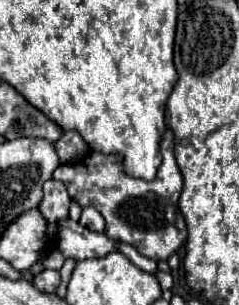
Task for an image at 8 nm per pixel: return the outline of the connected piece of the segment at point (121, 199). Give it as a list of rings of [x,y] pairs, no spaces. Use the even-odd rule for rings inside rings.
[[[170,129],[164,133],[162,153],[164,153],[162,173],[154,181],[124,175],[118,155],[102,155],[96,151],[92,151],[92,155],[84,157],[80,163],[58,165],[52,177],[66,185],[70,197],[80,207],[92,205],[102,213],[102,217],[106,219],[108,237],[136,247],[138,253],[154,261],[168,261],[168,257],[176,253],[188,237],[186,221],[178,209],[182,175],[174,159],[174,137]]]

